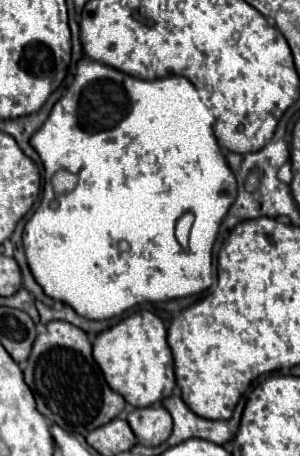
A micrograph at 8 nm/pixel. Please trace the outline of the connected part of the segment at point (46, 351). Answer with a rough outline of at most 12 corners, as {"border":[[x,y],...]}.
{"border":[[84,330],[38,334],[24,370],[40,414],[86,436],[126,400]]}

